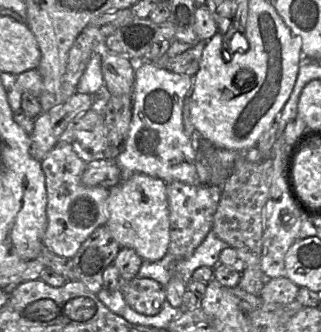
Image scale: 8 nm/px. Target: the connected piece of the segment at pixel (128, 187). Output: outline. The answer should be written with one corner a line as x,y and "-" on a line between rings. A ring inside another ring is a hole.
136,173
109,189
105,225
121,247
133,248
144,261
158,261
168,252
170,214
166,185
160,178

